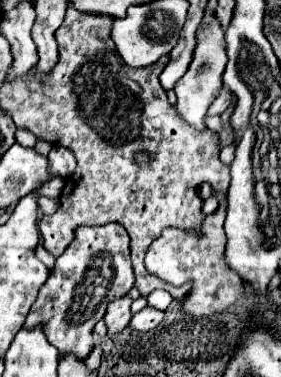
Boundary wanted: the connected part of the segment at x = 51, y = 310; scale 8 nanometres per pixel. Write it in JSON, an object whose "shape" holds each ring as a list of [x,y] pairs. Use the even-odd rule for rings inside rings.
{"shape":[[[105,223],[99,227],[77,227],[75,239],[57,257],[49,279],[39,289],[37,301],[25,320],[25,327],[41,325],[51,345],[63,355],[75,353],[85,359],[93,349],[93,327],[105,315],[111,301],[125,297],[133,287],[133,269],[129,261],[129,235],[119,223]]]}

